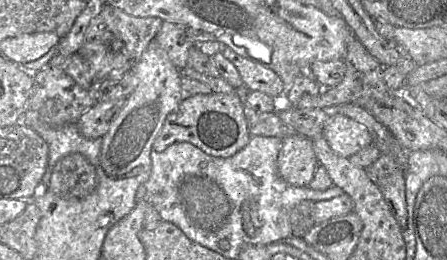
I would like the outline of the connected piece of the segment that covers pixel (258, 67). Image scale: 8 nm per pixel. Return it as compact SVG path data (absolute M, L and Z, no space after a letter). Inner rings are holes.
M225 44L219 52L235 65L248 91L260 91L282 99L285 94L283 81L269 65L243 57Z

